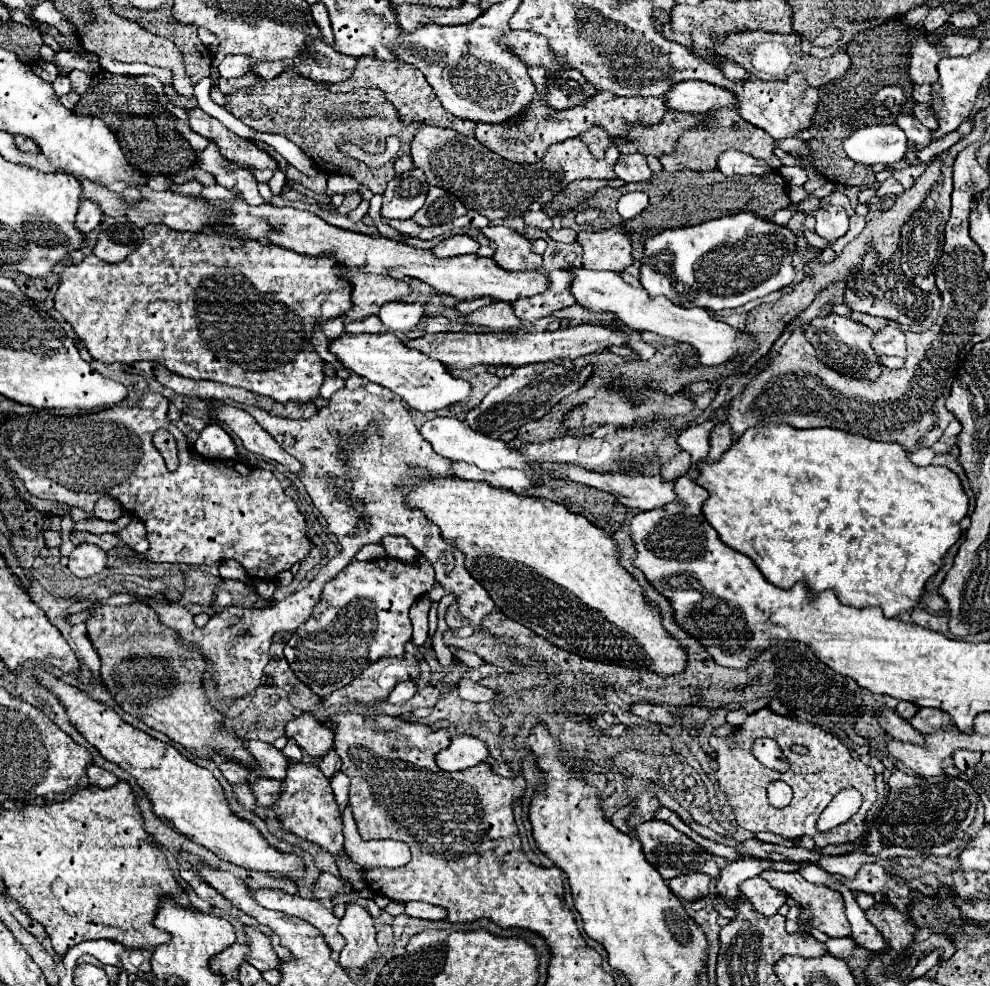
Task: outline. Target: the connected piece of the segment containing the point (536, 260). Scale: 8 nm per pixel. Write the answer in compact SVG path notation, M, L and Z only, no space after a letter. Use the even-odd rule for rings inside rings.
M487 226L481 229L489 240L495 242L495 262L507 266L507 270L537 270L543 264L543 256L533 252L531 240L517 234L507 226Z

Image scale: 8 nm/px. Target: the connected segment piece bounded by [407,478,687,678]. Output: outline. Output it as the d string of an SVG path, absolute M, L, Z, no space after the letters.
M459 478L421 482L409 494L407 506L421 508L425 516L441 528L441 536L465 554L467 570L483 584L505 616L531 628L551 644L595 662L651 670L665 678L685 672L687 648L663 628L659 608L621 566L617 542L585 516L577 516L565 506L545 498L517 496L507 490L497 490L487 482Z

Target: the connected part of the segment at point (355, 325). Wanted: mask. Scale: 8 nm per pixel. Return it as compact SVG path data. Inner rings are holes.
M371 316L367 320L361 322L345 322L345 330L347 334L381 334L383 332L383 324L377 316Z

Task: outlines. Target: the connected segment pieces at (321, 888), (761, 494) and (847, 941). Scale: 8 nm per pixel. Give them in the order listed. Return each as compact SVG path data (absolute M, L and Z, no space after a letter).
M323 872L315 884L315 898L317 900L323 900L323 898L333 898L339 894L341 888L349 888L351 890L351 882L349 880L343 880L341 876L335 876L335 874L329 874L329 872Z
M765 424L759 428L749 428L735 446L731 446L725 456L719 462L703 460L699 464L699 476L697 484L709 490L709 500L703 504L703 514L709 520L709 524L717 530L723 544L729 548L749 556L761 574L779 588L791 588L797 582L807 584L811 596L833 590L841 604L855 606L855 608L867 608L867 606L879 606L887 618L897 618L901 612L911 612L915 604L919 604L927 580L943 566L945 552L961 538L961 520L967 514L969 498L963 490L963 484L959 476L945 468L945 466L927 466L919 468L909 460L909 452L893 442L875 442L863 436L853 436L843 430L835 428L813 428L813 430L797 430L785 424Z
M829 938L825 942L825 946L827 946L827 952L831 956L843 958L843 960L849 958L849 956L853 956L853 950L857 948L857 944L855 944L853 938Z

